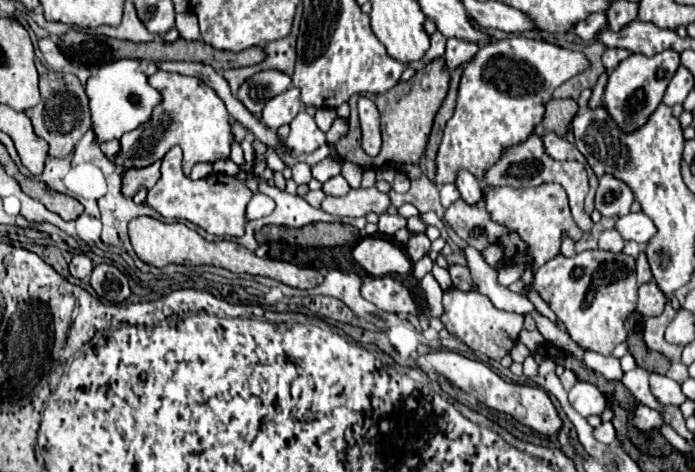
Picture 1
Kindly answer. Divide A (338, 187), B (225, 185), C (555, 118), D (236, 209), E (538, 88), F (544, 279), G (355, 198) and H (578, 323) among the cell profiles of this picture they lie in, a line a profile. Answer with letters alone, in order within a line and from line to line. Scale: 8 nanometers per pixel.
A
B D
C
E
F H
G

